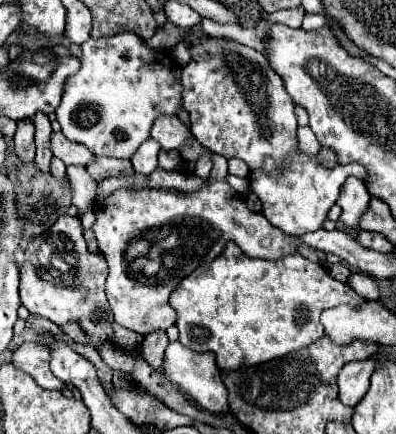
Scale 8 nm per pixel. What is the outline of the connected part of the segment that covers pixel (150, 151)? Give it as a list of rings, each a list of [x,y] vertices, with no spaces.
[[[148,138],[146,142],[142,142],[142,146],[136,150],[136,154],[132,158],[134,170],[140,174],[152,174],[158,166],[158,152],[160,150],[162,150],[162,146],[154,138]]]

